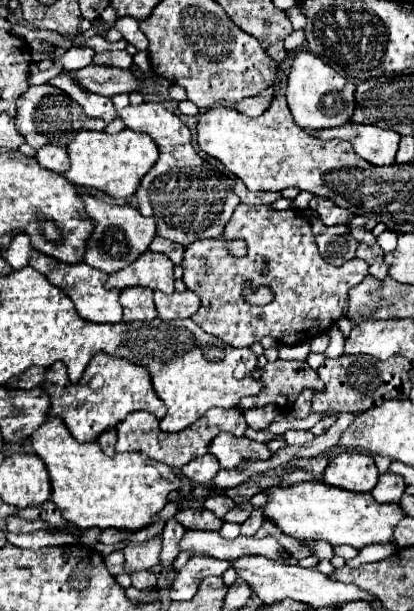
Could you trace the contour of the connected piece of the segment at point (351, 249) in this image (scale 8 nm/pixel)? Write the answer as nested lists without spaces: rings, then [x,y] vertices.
[[[308,211],[308,213],[312,219],[310,225],[312,225],[312,231],[316,237],[316,245],[318,245],[318,251],[324,261],[332,263],[334,267],[342,267],[346,261],[356,257],[358,241],[350,235],[348,225],[326,227],[312,211]]]

